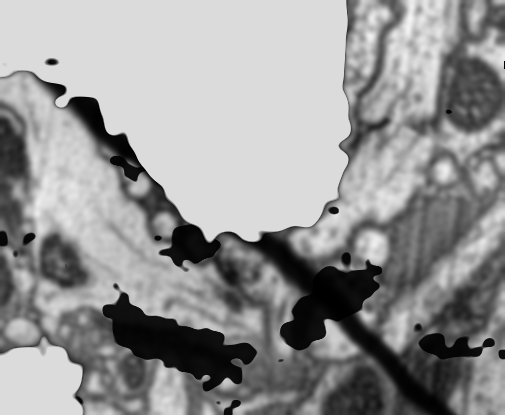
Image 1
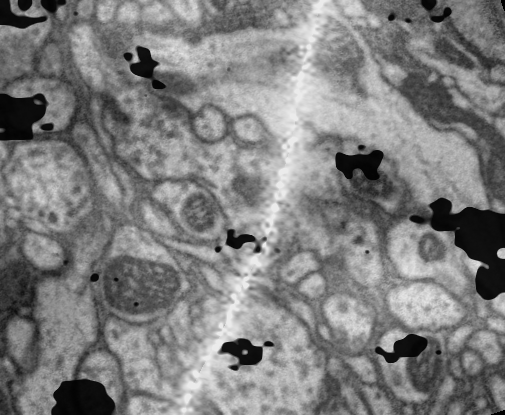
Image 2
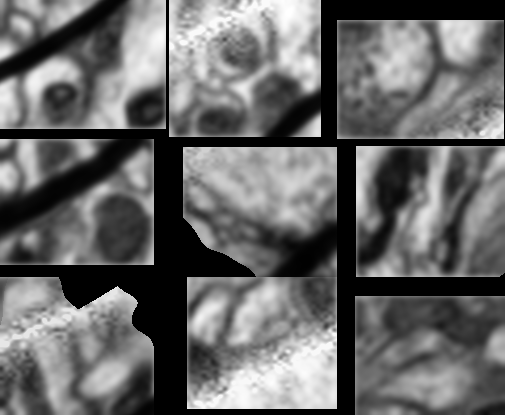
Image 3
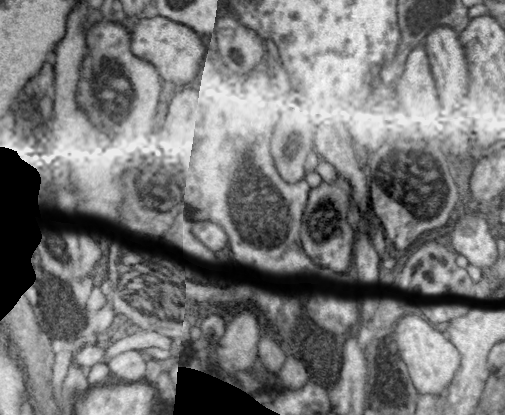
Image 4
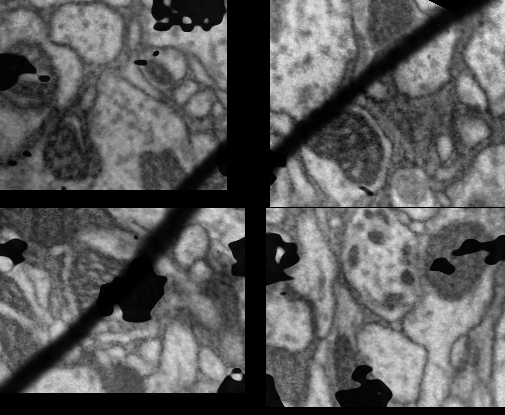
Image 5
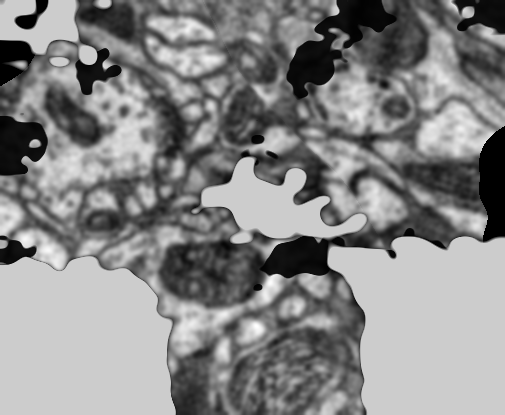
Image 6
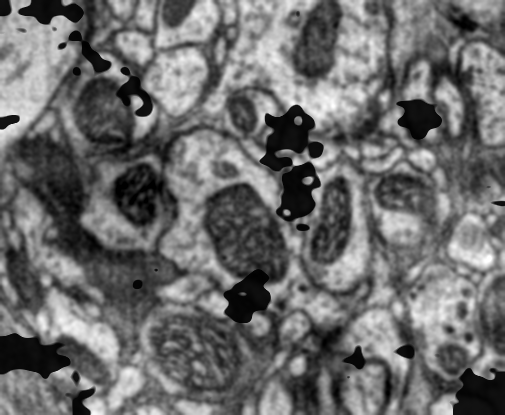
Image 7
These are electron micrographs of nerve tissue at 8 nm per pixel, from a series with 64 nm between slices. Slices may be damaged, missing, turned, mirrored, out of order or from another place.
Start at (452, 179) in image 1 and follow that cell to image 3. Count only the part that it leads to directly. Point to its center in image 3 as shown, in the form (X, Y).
(400, 351)

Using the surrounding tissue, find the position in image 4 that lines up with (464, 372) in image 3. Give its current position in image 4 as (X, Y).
(483, 208)

